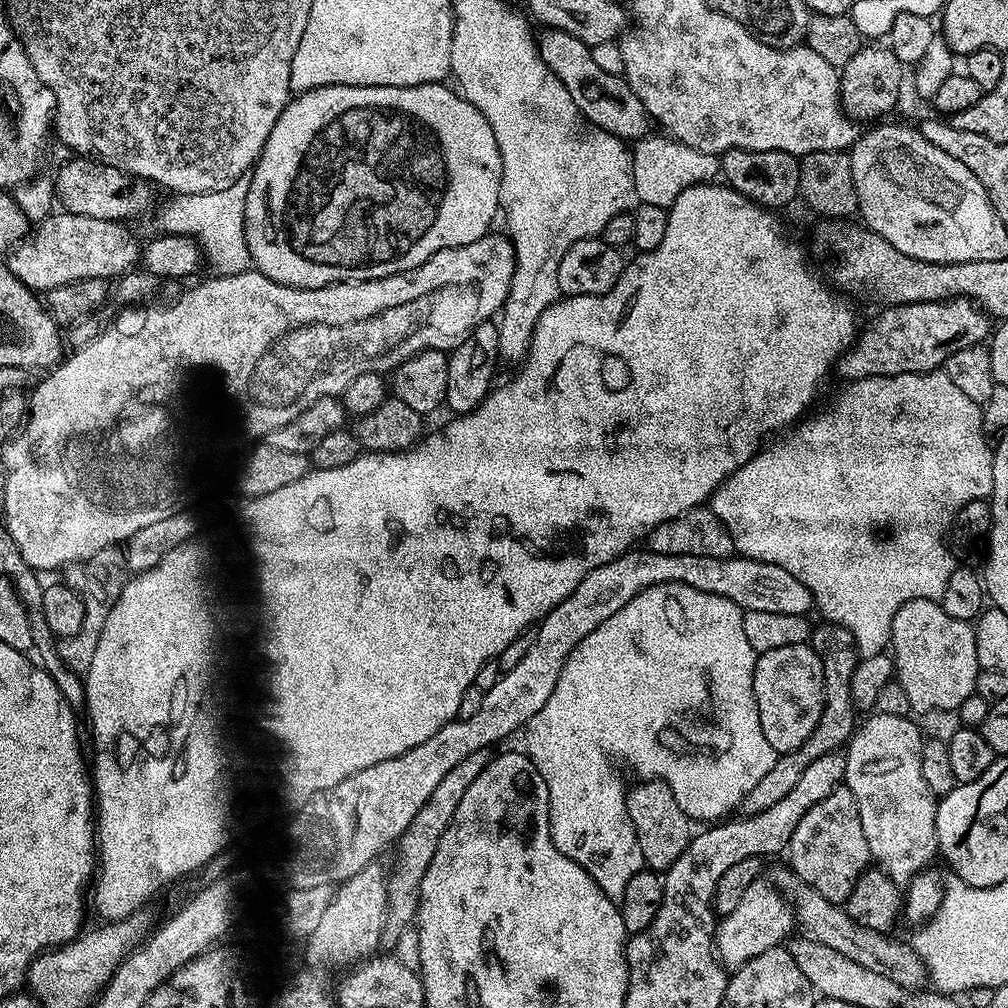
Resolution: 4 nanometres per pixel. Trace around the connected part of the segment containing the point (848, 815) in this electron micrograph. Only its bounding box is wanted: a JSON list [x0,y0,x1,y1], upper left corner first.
[787,786,872,905]

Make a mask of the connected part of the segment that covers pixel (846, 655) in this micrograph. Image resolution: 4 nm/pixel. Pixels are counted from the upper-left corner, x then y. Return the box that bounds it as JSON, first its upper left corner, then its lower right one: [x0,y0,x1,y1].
[742,622,862,816]

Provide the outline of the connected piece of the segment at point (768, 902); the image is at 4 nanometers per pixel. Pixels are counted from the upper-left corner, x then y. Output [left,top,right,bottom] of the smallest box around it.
[714,878,794,969]

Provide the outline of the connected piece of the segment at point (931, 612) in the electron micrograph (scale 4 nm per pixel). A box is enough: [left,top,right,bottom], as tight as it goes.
[890,600,982,712]

